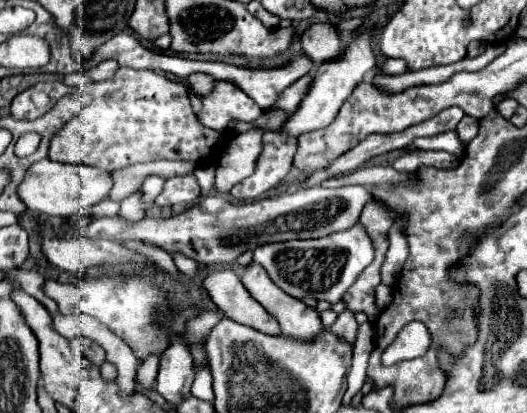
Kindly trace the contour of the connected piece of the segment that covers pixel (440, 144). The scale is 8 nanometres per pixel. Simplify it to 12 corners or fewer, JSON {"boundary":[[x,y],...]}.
{"boundary":[[457,131],[413,141],[417,149],[441,149],[461,157],[465,145]]}

